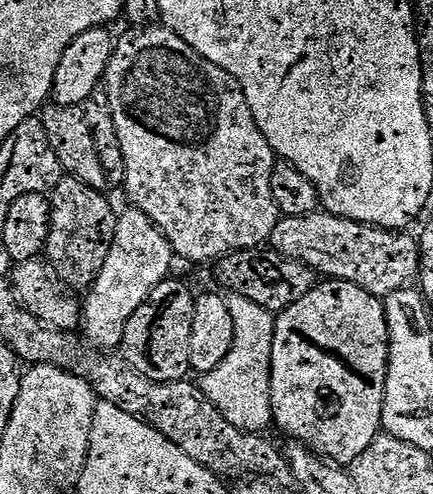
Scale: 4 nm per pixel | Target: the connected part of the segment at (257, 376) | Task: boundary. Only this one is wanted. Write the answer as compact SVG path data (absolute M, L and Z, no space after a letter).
M241 294L234 295L229 303L235 329L232 350L215 370L202 375L201 389L207 399L229 420L229 424L233 424L238 430L263 432L273 422L271 353L276 315Z

